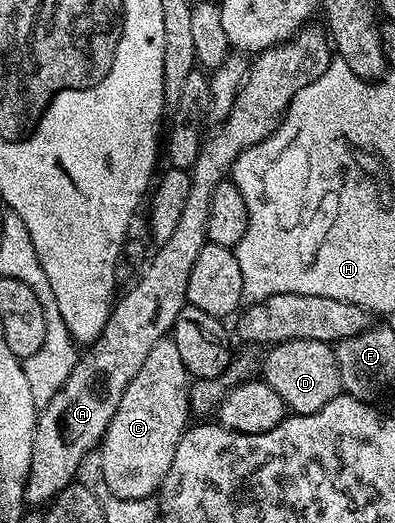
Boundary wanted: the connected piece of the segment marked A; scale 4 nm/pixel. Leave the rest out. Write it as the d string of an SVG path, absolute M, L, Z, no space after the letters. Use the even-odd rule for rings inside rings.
M312 27L301 28L291 39L257 53L251 61L230 114L222 121L222 126L217 127L220 129L200 145L200 153L190 170L190 194L186 197L186 206L182 206L182 218L178 218L174 234L155 249L148 269L137 278L136 285L113 303L102 334L79 353L74 370L70 370L70 378L62 382L58 394L54 394L54 398L37 411L30 470L24 487L25 505L47 505L77 479L76 471L84 455L103 441L110 418L114 418L114 410L118 410L118 402L122 402L126 386L130 386L134 374L142 370L146 354L150 354L152 347L171 333L178 314L186 306L190 270L198 258L198 250L202 250L208 238L206 222L214 186L226 179L226 173L238 154L262 142L280 125L294 94L320 78L334 59L325 31L321 27Z

